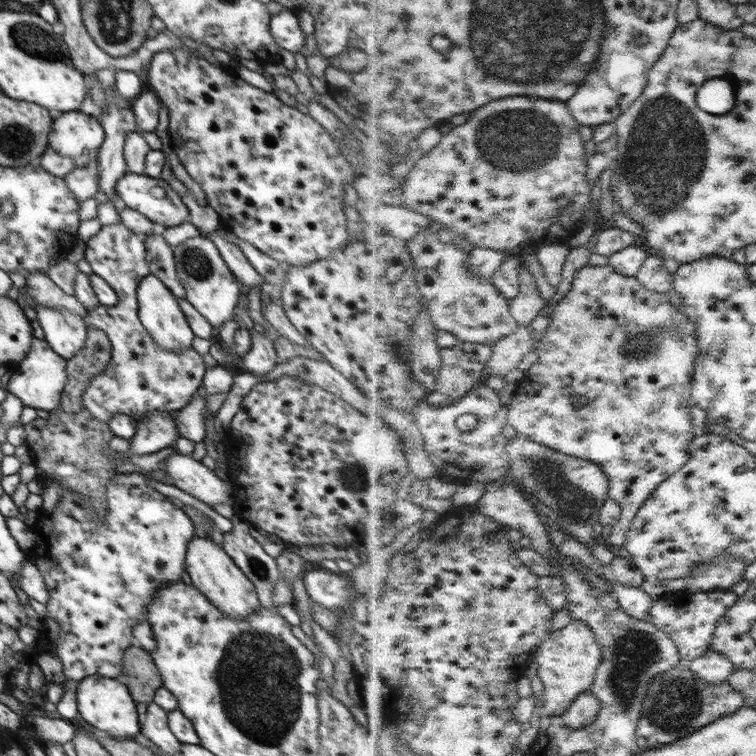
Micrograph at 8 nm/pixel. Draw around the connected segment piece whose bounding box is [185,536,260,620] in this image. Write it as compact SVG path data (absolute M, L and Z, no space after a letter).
M196 537L189 543L186 552L185 571L196 586L220 612L228 614L231 620L242 620L260 610L256 586L238 569L238 566L210 538Z

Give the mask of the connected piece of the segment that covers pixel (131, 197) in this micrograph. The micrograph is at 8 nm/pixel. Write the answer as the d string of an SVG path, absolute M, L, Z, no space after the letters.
M127 173L116 181L116 194L128 208L165 227L178 226L190 220L190 211L168 181Z

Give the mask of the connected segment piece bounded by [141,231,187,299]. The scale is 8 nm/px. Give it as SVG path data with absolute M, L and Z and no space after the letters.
M161 231L142 235L146 245L146 260L152 275L160 279L177 298L187 298L186 289L178 279L173 247L166 242Z

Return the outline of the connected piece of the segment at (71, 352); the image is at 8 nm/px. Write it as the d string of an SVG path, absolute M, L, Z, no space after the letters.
M40 307L36 320L43 329L43 338L52 350L62 358L69 359L84 349L90 328L84 322L84 317L86 316Z

